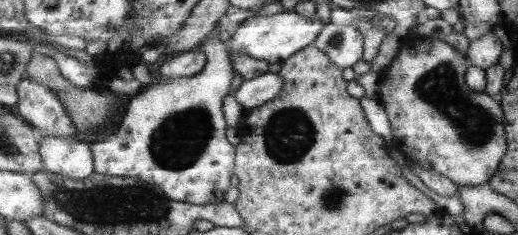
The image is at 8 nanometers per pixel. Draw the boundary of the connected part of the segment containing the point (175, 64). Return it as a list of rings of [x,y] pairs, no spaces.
[[[198,47],[190,52],[173,55],[159,67],[158,73],[166,75],[166,78],[192,78],[192,75],[204,71],[207,63],[207,55]]]

